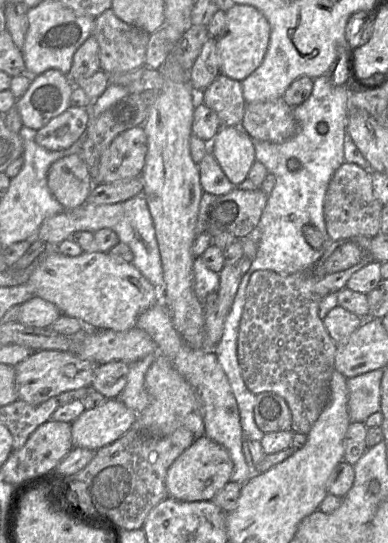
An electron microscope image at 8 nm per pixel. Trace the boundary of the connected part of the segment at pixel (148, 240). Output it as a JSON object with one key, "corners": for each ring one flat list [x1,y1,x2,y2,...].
{"corners":[[143,193,112,204,94,205,85,203,72,210,65,210,45,219,35,237,47,245,55,246,56,249,60,242,69,239,75,232,89,231,94,233,102,228,113,230,117,234,119,241,128,245,133,253,131,263,156,289,161,291,164,286,161,258,153,221]]}

